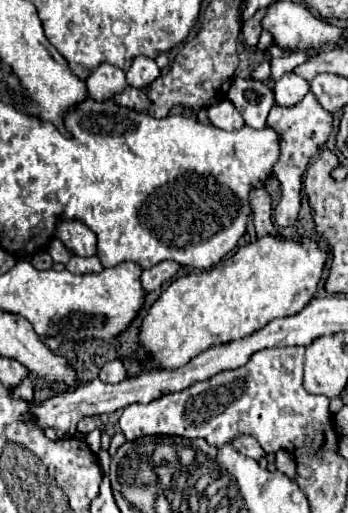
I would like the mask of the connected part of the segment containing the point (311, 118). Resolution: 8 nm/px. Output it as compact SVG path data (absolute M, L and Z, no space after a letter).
M308 91L308 95L292 105L292 107L282 107L282 105L274 105L270 111L270 119L268 125L272 129L278 131L278 135L282 137L280 143L280 159L274 167L274 175L280 181L282 197L274 210L274 221L280 227L288 227L296 221L298 211L300 211L300 189L302 189L302 175L310 163L310 159L320 151L320 147L328 141L330 133L332 133L332 113L326 111L318 101L316 95L312 91Z

